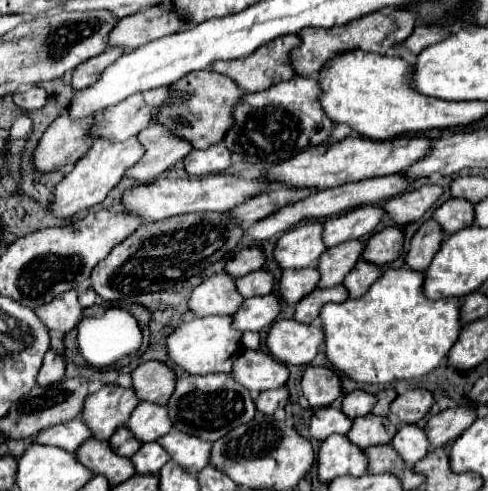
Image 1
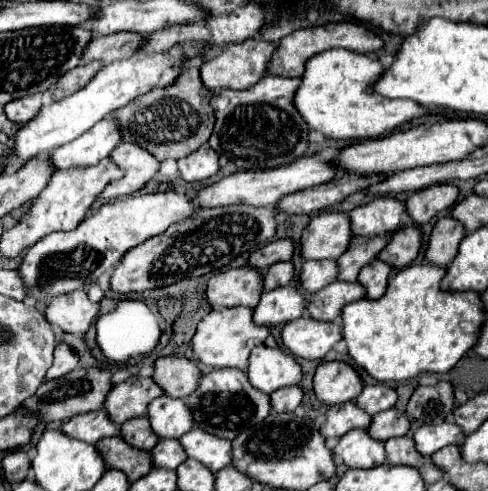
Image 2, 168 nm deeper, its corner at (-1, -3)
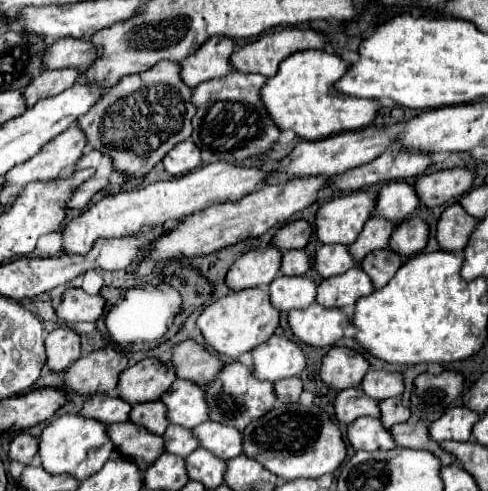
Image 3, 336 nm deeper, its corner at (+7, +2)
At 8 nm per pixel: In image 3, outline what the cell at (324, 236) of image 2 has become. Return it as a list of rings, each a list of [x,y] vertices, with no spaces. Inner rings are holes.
[[[364,191],[340,195],[324,203],[314,219],[314,233],[318,243],[354,243],[370,217],[372,205],[374,195]]]

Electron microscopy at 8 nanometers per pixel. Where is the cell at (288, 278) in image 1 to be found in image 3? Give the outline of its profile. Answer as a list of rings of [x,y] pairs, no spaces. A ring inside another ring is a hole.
[[[320,245],[320,247],[316,249],[312,269],[314,269],[322,279],[340,275],[340,273],[348,271],[350,267],[354,267],[354,261],[352,261],[352,257],[350,257],[346,245]]]

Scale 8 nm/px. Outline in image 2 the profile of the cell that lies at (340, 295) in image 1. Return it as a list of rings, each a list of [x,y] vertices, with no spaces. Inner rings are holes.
[[[336,280],[334,284],[314,292],[308,302],[308,314],[316,320],[334,322],[340,318],[340,312],[346,304],[360,300],[366,296],[366,288],[360,282],[342,282]]]

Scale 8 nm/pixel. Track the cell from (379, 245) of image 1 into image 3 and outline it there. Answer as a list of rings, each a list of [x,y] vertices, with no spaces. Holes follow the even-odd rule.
[[[408,217],[392,233],[388,247],[398,255],[412,257],[420,253],[426,247],[426,243],[428,243],[428,225],[420,217]]]

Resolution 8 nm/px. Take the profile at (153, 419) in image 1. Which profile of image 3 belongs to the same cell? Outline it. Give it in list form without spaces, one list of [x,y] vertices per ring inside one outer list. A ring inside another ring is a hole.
[[[176,379],[172,387],[160,397],[168,405],[168,423],[192,429],[208,419],[208,405],[204,399],[204,389],[190,381]]]

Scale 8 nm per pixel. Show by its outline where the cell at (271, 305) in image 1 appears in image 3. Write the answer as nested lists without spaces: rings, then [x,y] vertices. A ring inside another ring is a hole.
[[[278,275],[270,283],[270,303],[282,313],[292,309],[304,309],[314,303],[316,297],[316,283],[302,275],[302,277],[284,277]]]

